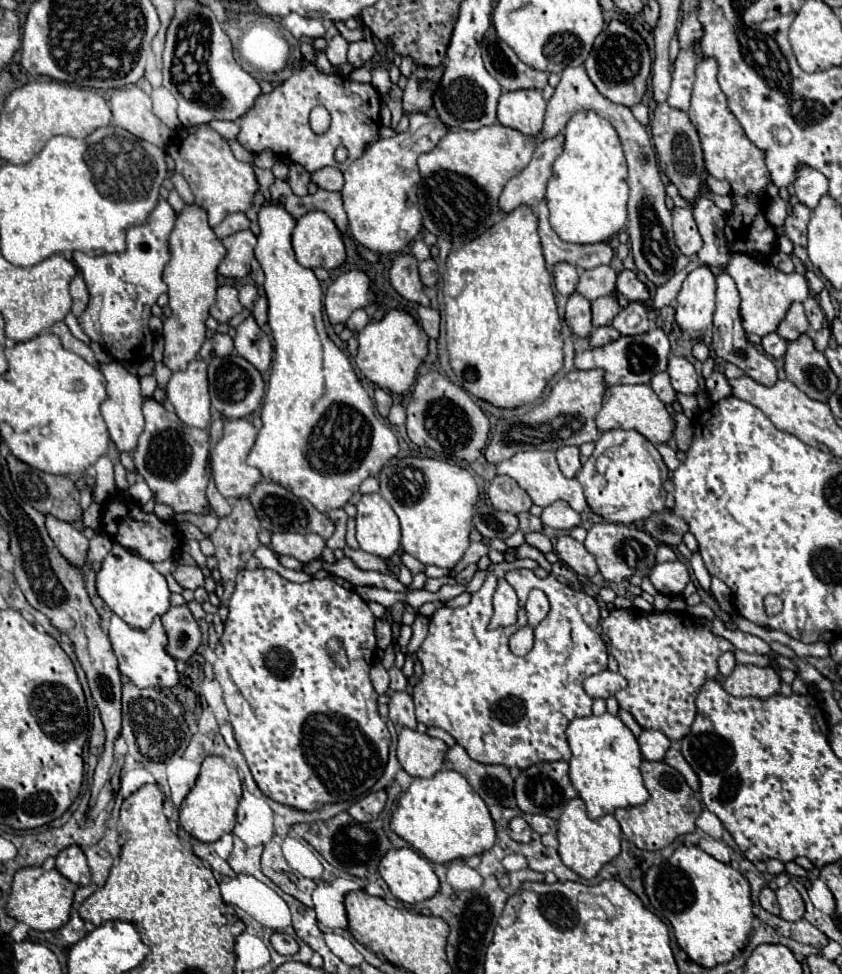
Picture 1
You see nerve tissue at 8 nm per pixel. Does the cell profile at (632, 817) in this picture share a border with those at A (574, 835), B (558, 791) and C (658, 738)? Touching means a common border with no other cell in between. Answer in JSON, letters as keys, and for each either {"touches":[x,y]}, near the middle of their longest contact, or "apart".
{"A":{"touches":[618,823]},"B":"apart","C":{"touches":[653,760]}}

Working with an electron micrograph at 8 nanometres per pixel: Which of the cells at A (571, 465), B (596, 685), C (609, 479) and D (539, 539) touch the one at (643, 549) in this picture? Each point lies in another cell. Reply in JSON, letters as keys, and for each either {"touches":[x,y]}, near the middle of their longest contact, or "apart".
{"A":"apart","B":"apart","C":{"touches":[619,522]},"D":"apart"}

